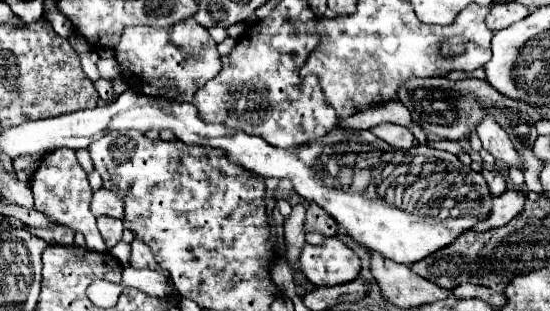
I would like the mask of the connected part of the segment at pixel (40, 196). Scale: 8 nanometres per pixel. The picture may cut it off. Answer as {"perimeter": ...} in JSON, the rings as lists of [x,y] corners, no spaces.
{"perimeter":[[[55,149],[53,153],[45,155],[39,169],[31,177],[31,189],[33,189],[33,197],[35,197],[35,209],[39,213],[45,213],[45,217],[49,221],[53,221],[55,225],[65,225],[65,227],[71,227],[73,231],[83,233],[89,249],[93,249],[97,253],[105,253],[105,243],[97,231],[95,217],[89,211],[93,189],[87,181],[87,173],[81,169],[73,149]]]}

